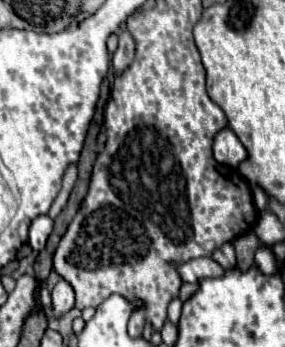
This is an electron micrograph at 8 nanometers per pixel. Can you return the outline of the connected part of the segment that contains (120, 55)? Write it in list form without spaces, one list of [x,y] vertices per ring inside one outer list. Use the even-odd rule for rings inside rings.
[[[125,29],[125,31],[119,35],[119,47],[117,47],[117,51],[113,53],[113,67],[115,67],[115,71],[119,73],[119,71],[123,71],[127,65],[131,65],[133,57],[135,57],[135,39],[133,39],[133,35]]]

